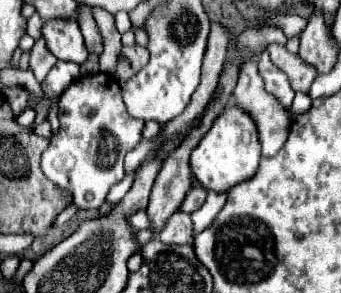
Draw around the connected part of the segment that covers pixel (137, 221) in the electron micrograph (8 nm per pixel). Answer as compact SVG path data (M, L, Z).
M142 210L142 212L136 212L136 214L130 218L130 225L134 226L136 230L148 230L148 228L152 228L152 222L148 220L148 216L146 216L144 210Z

